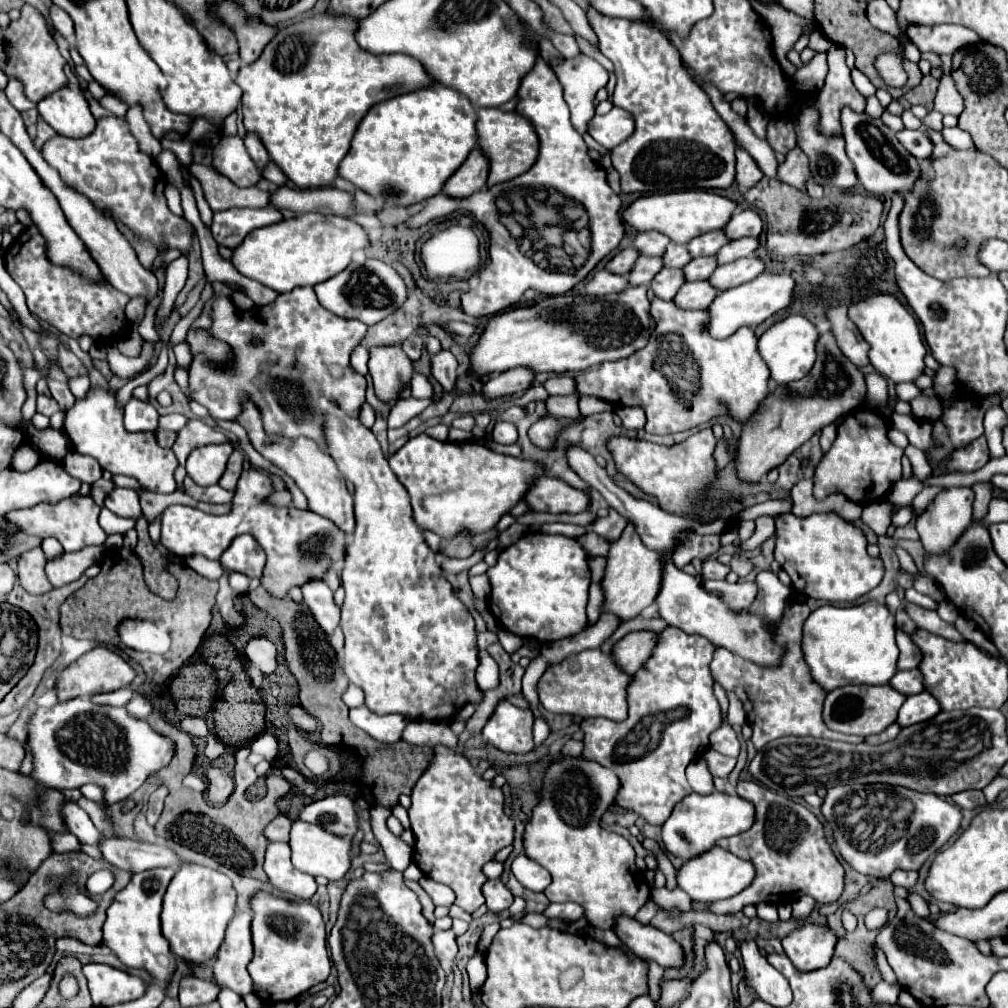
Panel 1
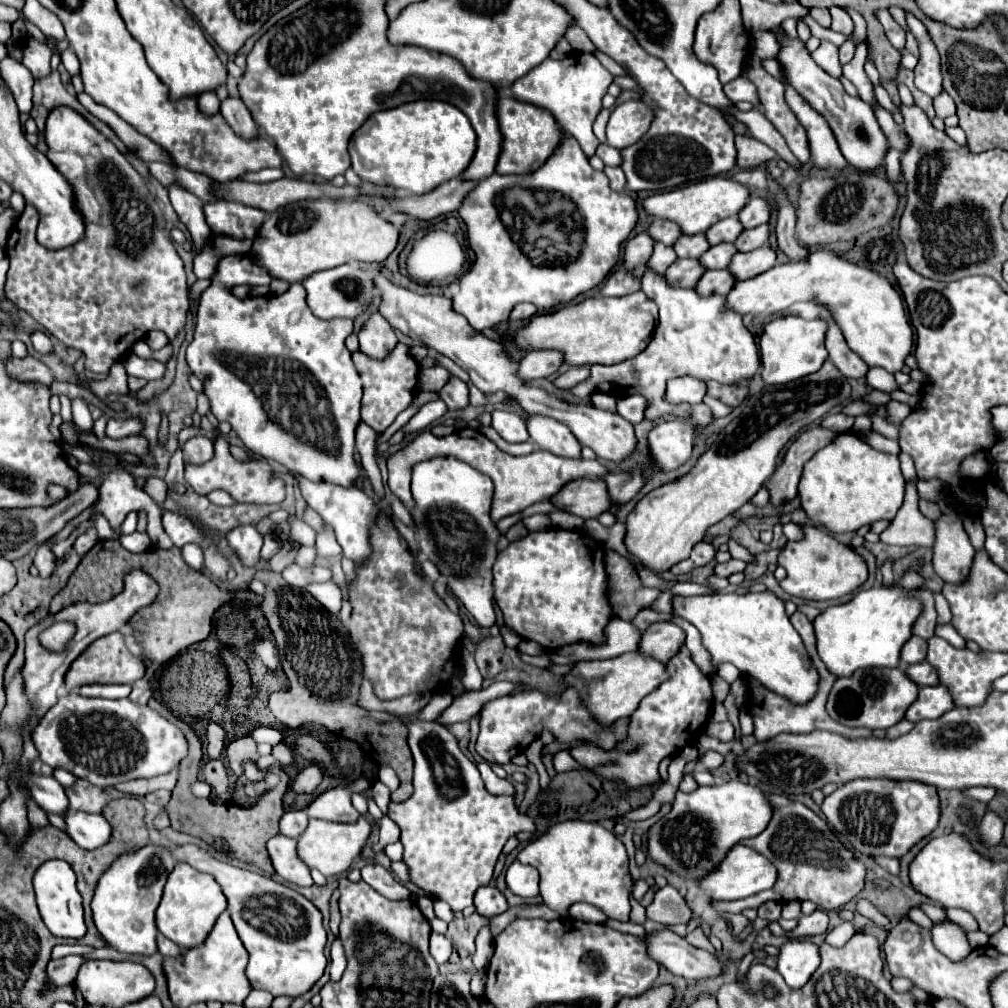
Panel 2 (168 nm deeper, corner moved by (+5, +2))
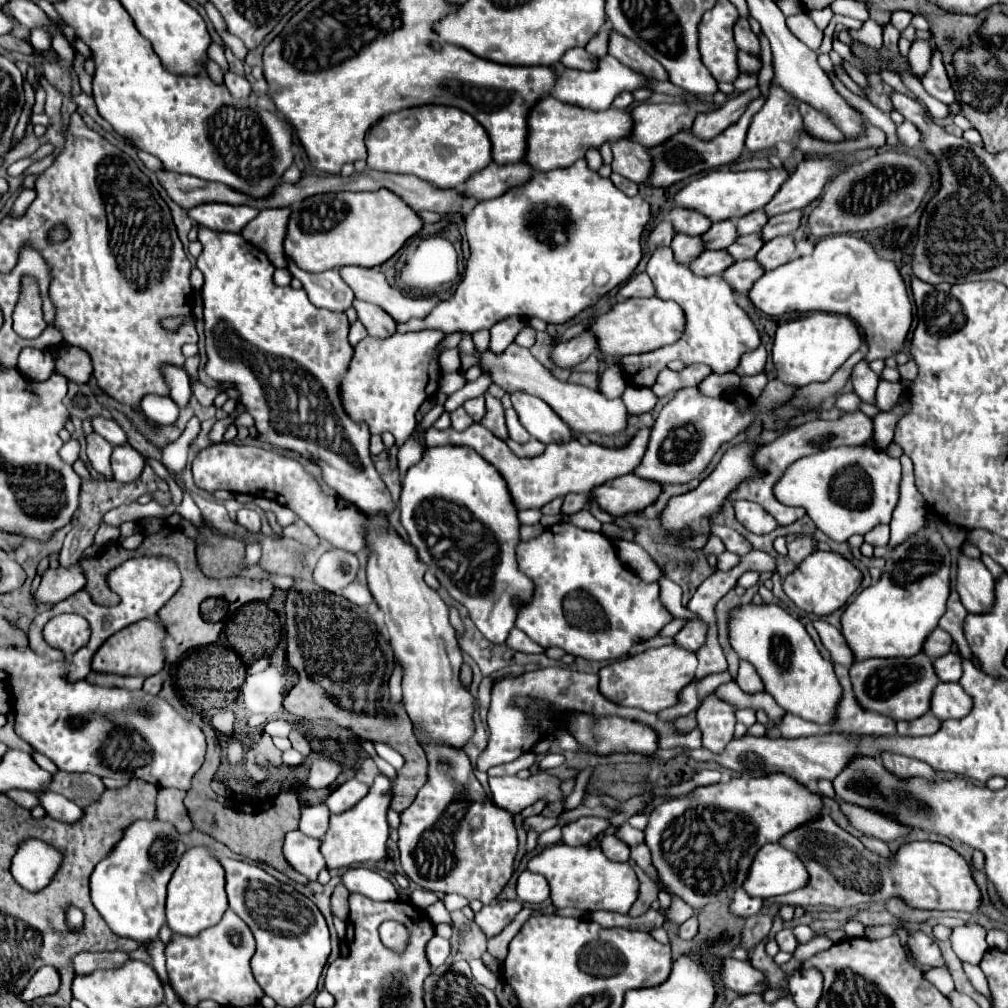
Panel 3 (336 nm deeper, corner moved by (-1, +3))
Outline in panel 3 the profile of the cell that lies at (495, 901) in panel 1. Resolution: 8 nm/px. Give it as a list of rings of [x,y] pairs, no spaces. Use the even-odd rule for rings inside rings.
[[[493,901],[491,905],[485,905],[477,915],[475,915],[475,923],[483,929],[483,933],[487,937],[493,937],[497,933],[503,931],[505,925],[509,925],[513,921],[513,917],[523,909],[523,905],[519,901]]]

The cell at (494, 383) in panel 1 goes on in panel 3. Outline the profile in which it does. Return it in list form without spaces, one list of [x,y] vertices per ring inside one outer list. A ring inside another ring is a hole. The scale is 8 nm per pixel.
[[[581,333],[579,337],[573,337],[571,341],[557,343],[553,347],[549,359],[561,369],[569,369],[569,367],[575,367],[581,361],[585,361],[595,351],[597,351],[597,345],[595,345],[595,339],[591,337],[591,333]]]

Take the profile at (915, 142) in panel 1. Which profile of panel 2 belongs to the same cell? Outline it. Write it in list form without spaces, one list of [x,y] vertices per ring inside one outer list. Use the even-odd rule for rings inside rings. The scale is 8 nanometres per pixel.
[[[877,106],[873,112],[875,112],[875,118],[877,118],[881,130],[883,130],[885,136],[889,138],[889,144],[891,144],[893,148],[897,148],[899,152],[907,150],[907,148],[909,148],[909,138],[905,138],[905,132],[893,122],[891,112],[885,110],[883,106]]]

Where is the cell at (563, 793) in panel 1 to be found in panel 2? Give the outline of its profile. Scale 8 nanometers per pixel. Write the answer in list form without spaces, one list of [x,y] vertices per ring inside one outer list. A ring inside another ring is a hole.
[[[579,820],[559,822],[541,838],[529,842],[517,858],[521,864],[529,864],[539,870],[541,898],[557,914],[567,916],[573,904],[587,902],[601,908],[613,920],[629,920],[633,880],[627,868],[627,852],[623,842],[601,824]]]

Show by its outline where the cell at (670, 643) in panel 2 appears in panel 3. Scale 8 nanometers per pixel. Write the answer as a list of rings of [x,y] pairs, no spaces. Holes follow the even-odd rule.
[[[687,621],[683,629],[673,637],[673,643],[695,653],[705,643],[705,635],[707,635],[707,625],[703,621]]]

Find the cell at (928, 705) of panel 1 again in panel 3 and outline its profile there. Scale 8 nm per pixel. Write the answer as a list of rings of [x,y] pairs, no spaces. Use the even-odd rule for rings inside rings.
[[[939,683],[931,697],[931,713],[939,721],[961,719],[971,711],[971,697],[963,691],[959,683]]]

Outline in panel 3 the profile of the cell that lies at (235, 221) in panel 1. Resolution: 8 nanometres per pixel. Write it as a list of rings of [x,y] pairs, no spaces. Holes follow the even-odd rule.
[[[203,203],[189,209],[189,217],[199,225],[213,231],[241,233],[241,229],[259,215],[255,207],[247,205],[227,205],[227,203]]]

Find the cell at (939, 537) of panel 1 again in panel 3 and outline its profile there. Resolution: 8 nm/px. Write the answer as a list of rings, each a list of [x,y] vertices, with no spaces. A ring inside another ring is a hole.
[[[965,553],[957,557],[957,593],[969,613],[985,613],[993,603],[995,579],[991,571]]]

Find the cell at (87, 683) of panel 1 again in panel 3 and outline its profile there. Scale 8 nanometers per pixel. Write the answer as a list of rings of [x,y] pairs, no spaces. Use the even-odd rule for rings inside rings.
[[[143,619],[137,621],[135,625],[129,625],[127,629],[121,629],[119,633],[111,635],[105,643],[103,649],[97,649],[91,669],[97,673],[115,673],[115,675],[139,675],[139,677],[149,677],[155,675],[163,669],[163,651],[161,651],[161,639],[165,637],[165,629],[159,621]]]

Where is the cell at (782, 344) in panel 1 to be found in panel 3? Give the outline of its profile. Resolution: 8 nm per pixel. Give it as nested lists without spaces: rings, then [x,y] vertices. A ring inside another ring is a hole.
[[[811,313],[807,317],[787,321],[777,327],[773,339],[773,363],[775,379],[785,385],[807,385],[813,381],[827,381],[861,345],[861,335],[857,325],[845,315],[831,313]]]

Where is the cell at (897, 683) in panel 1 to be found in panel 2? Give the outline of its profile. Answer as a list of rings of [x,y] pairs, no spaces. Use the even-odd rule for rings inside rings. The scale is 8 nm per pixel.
[[[919,662],[907,668],[907,674],[919,684],[919,686],[937,686],[939,684],[939,674],[929,662]]]

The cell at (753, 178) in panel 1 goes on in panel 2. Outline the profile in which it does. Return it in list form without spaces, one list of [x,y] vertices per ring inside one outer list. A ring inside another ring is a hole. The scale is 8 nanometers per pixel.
[[[749,134],[735,136],[735,146],[737,146],[737,166],[739,168],[763,166],[775,158],[775,150],[771,150],[769,146],[765,146],[763,142],[755,140]]]

